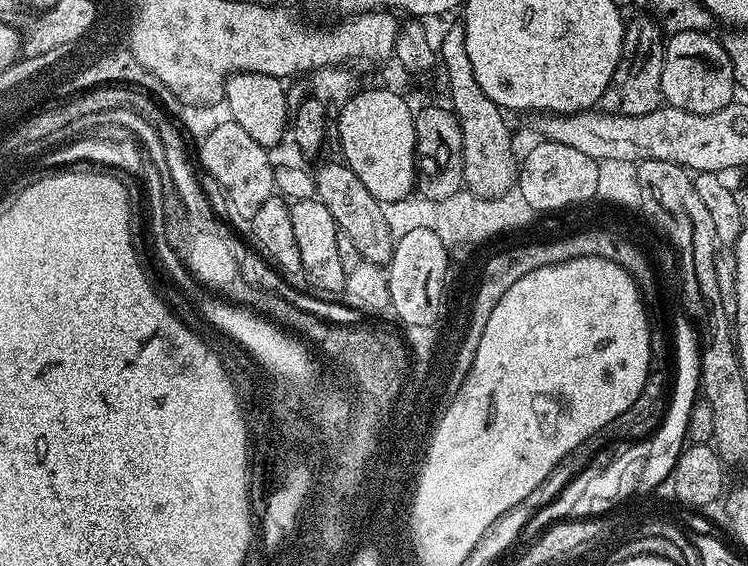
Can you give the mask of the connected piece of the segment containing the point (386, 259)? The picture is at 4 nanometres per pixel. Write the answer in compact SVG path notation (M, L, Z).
M343 162L324 164L320 169L315 169L314 179L316 181L315 199L321 200L326 210L334 214L334 222L342 232L350 234L354 246L360 251L363 259L387 266L392 260L394 239L391 236L390 227L386 224L385 215L382 214L381 201L376 200L374 194L366 190L366 186L362 186L358 174L354 174L354 170L350 170Z

